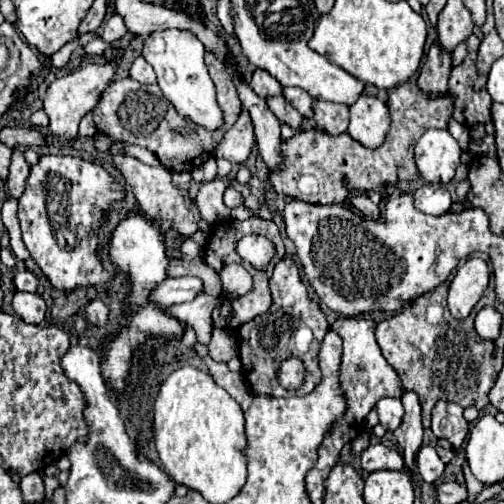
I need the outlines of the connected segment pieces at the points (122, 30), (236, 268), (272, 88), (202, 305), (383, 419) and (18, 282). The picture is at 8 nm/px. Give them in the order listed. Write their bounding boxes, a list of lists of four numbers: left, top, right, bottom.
[[102,14,128,42],[220,264,252,298],[250,70,282,98],[170,294,214,344],[376,398,404,432],[14,270,38,292]]

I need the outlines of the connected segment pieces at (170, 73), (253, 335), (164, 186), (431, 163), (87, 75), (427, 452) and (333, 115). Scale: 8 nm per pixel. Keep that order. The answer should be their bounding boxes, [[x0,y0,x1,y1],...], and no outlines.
[[142,30,224,130],[238,258,328,396],[106,140,200,236],[416,130,462,186],[44,64,116,140],[416,446,444,484],[312,98,350,136]]

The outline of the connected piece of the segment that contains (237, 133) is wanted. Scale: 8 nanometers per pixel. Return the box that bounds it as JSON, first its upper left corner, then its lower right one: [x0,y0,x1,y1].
[214,110,254,164]

